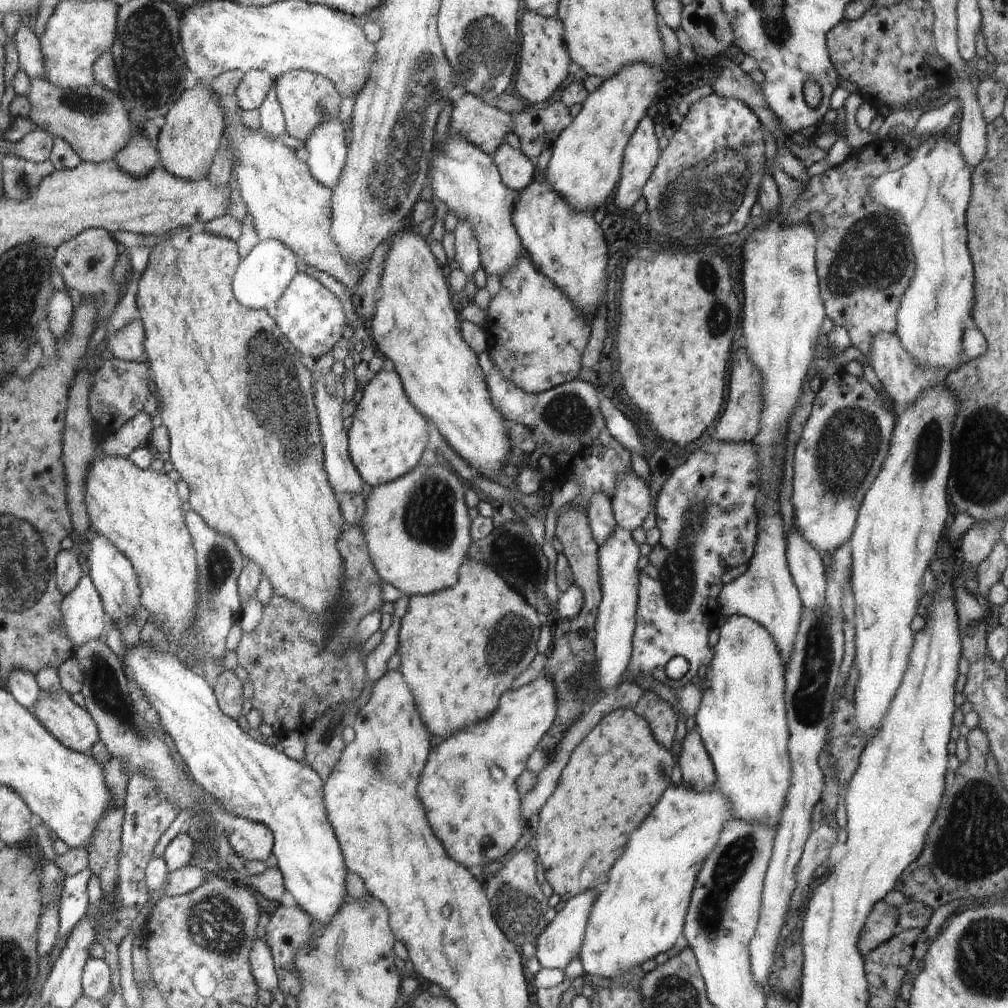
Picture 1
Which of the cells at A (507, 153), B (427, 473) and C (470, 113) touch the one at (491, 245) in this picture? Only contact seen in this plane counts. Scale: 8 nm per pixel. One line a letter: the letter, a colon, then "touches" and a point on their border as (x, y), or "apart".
A: touches (501, 176)
B: apart
C: touches (471, 143)

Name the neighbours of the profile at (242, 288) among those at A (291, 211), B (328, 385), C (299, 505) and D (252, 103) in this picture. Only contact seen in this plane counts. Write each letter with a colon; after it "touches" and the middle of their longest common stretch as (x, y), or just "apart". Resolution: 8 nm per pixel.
A: touches (280, 241)
B: apart
C: touches (235, 296)
D: apart

